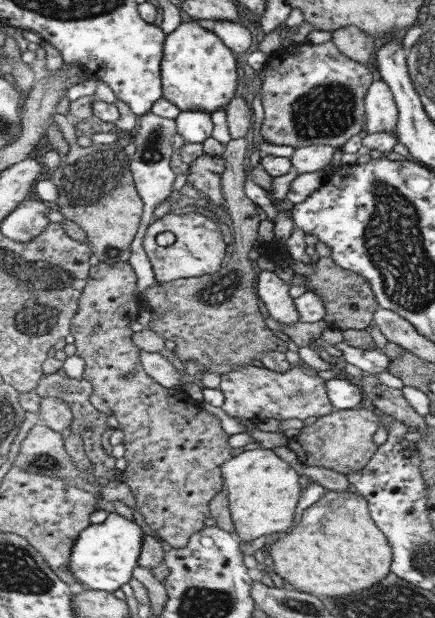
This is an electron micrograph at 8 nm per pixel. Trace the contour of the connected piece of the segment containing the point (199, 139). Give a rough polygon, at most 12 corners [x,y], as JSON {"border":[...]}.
{"border":[[183,111],[173,119],[185,143],[210,137],[209,113]]}

